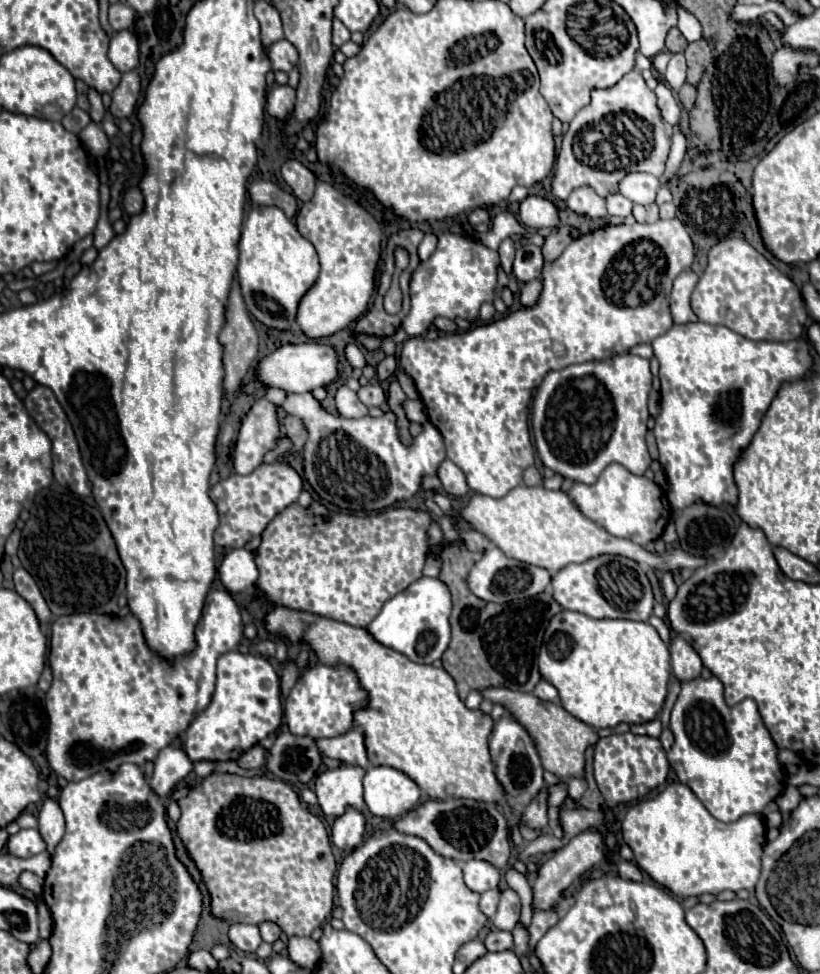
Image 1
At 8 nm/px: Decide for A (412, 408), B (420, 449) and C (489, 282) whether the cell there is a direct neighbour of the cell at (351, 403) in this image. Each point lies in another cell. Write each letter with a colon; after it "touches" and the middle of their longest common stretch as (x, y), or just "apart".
A: apart
B: touches (352, 418)
C: apart

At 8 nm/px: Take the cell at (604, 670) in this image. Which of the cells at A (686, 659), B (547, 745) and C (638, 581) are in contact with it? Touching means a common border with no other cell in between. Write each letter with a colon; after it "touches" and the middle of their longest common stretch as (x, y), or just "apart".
A: touches (670, 659)
B: touches (576, 717)
C: touches (603, 618)

